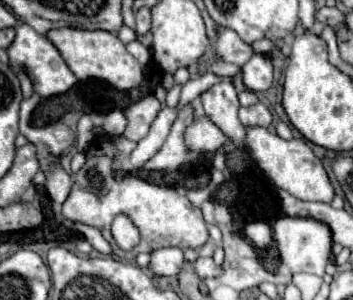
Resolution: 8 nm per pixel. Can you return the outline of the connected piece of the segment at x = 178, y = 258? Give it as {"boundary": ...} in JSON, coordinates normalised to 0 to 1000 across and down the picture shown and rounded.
{"boundary":[[[465,823],[431,843],[425,897],[453,923],[493,923],[510,910],[521,877],[521,837],[504,823]]]}

